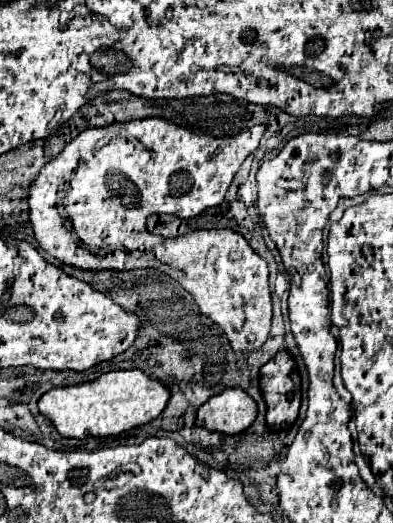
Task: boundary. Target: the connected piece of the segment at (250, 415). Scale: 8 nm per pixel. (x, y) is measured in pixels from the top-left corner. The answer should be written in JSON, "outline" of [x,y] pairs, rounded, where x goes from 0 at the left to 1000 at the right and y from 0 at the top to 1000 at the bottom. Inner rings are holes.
{"outline":[[[573,744],[501,786],[496,813],[567,832],[608,832],[649,797],[654,774],[618,744]]]}

